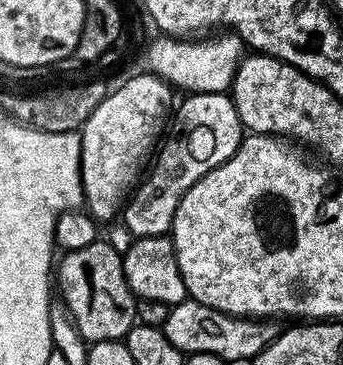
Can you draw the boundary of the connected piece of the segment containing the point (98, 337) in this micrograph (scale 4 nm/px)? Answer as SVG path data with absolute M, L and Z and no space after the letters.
M99 239L91 243L91 247L79 247L79 251L68 251L60 258L55 269L55 285L61 288L60 300L65 302L65 311L73 319L73 326L87 343L95 341L119 341L131 331L131 327L138 324L137 302L131 287L127 283L127 275L123 271L122 254L115 251L108 240Z

